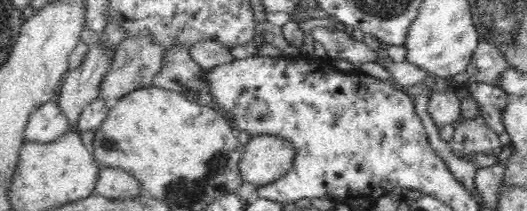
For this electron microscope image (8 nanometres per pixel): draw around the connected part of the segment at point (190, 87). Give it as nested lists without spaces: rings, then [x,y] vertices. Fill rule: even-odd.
[[[176,43],[167,48],[164,66],[155,78],[156,87],[179,92],[191,101],[209,106],[222,115],[226,114],[226,109],[214,101],[208,84],[210,81],[206,77],[206,70],[194,62],[188,45]]]

